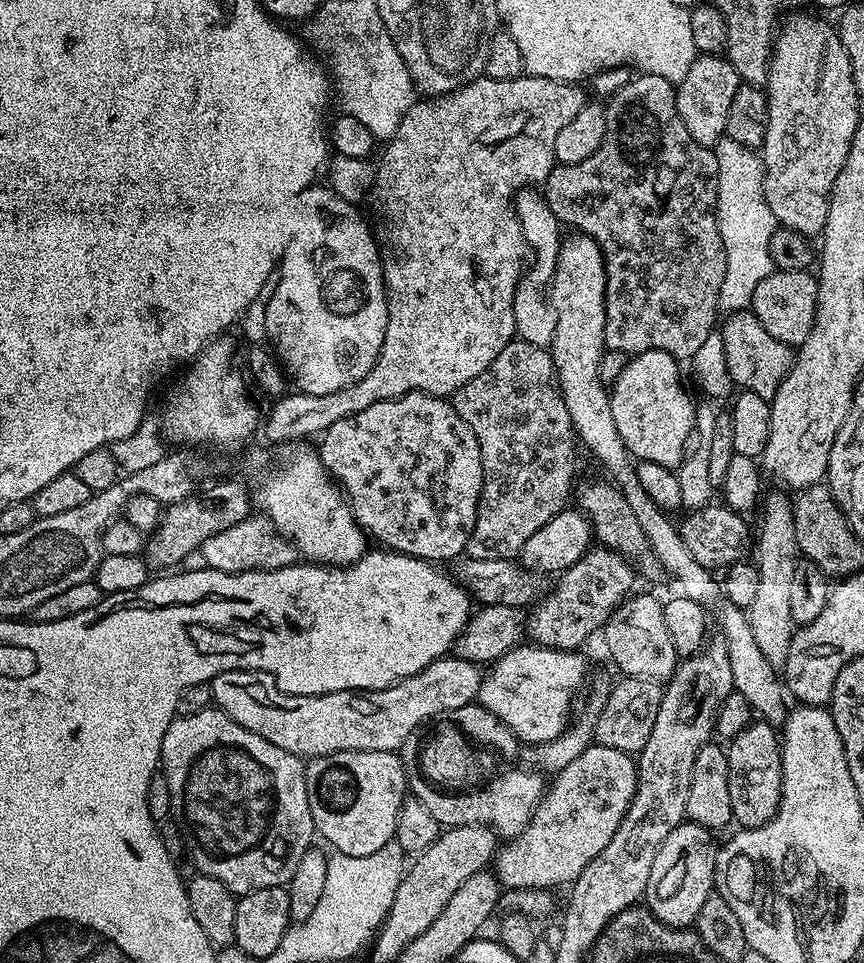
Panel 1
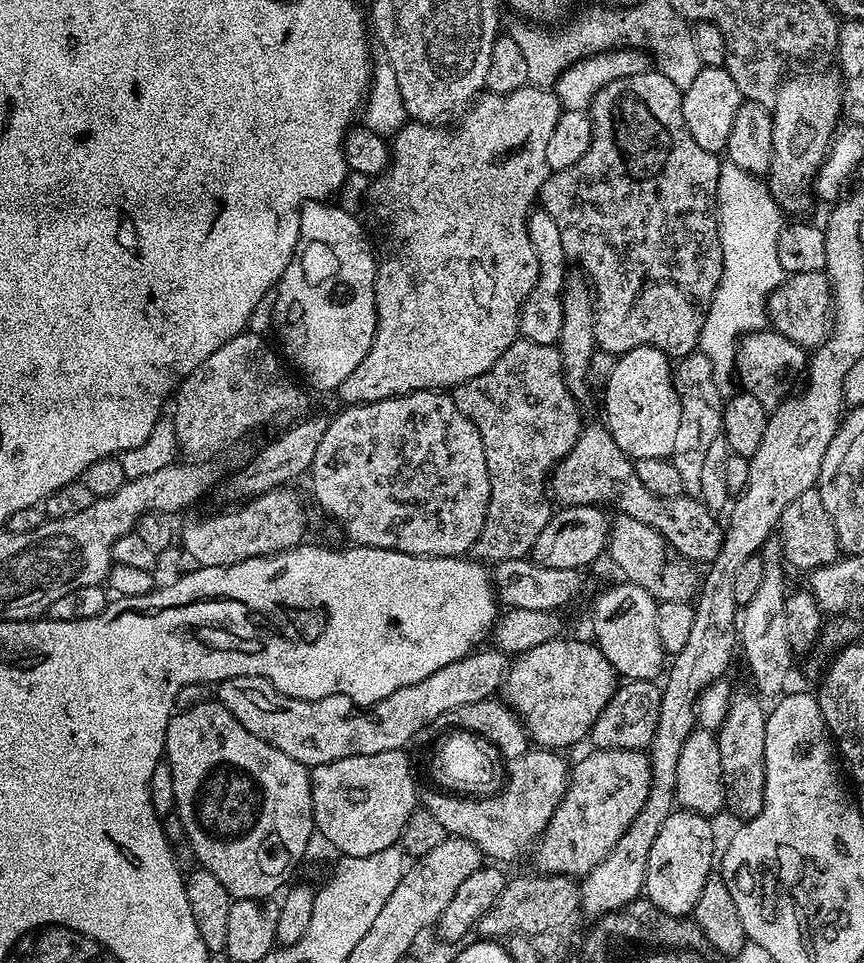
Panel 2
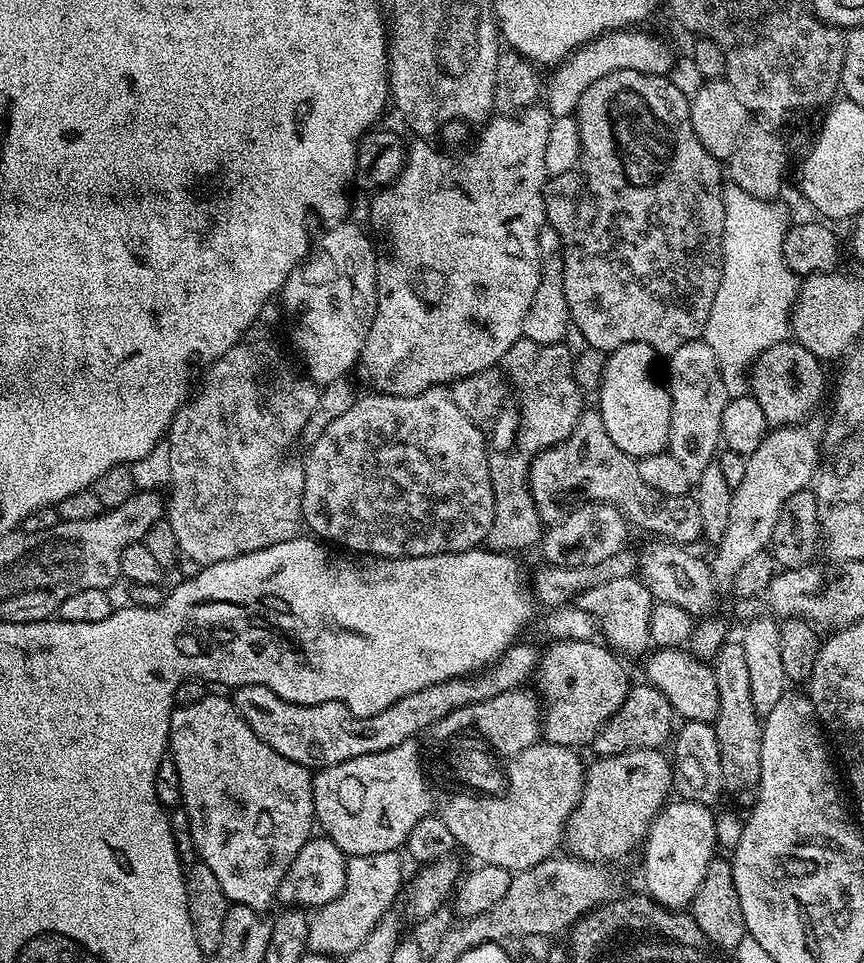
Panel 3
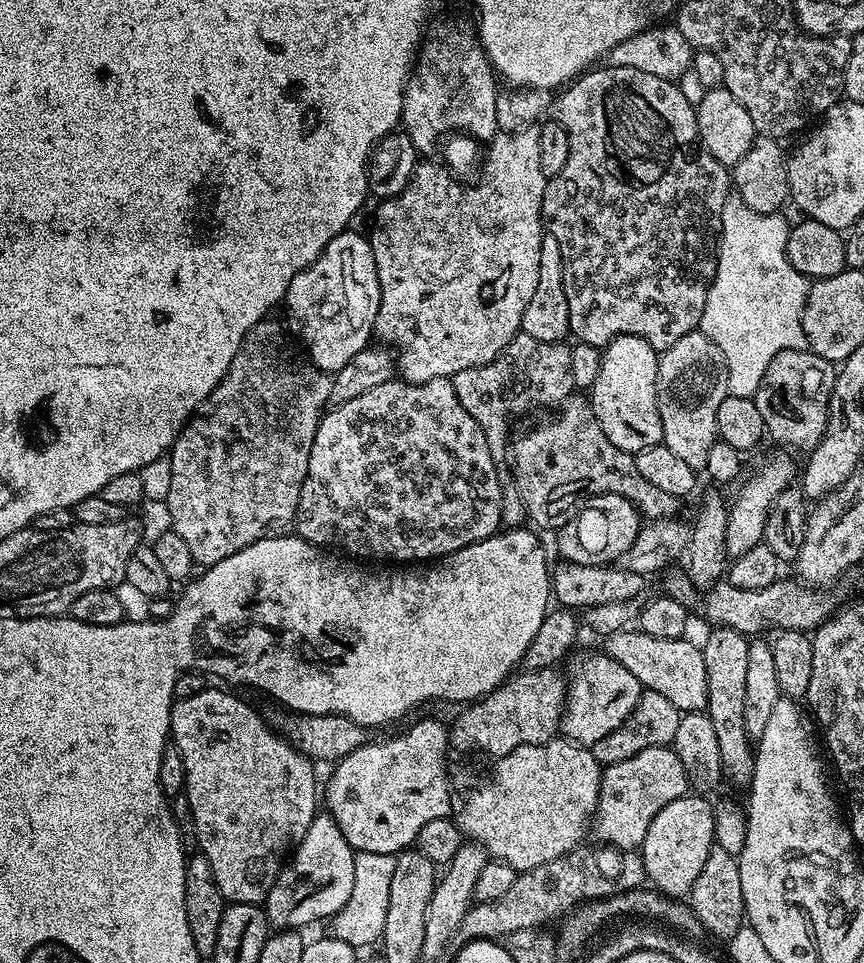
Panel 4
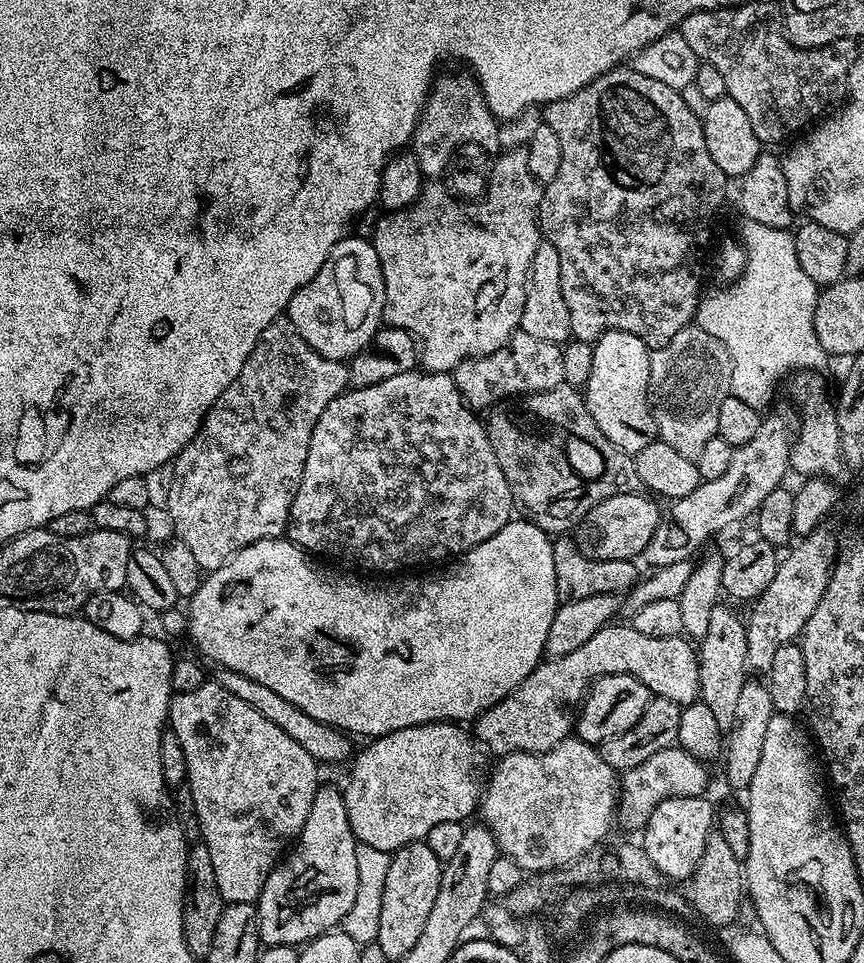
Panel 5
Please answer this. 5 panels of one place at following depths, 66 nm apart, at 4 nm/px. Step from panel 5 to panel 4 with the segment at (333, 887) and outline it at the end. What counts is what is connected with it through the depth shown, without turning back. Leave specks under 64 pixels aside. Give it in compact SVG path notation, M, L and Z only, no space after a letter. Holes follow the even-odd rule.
M326 812L317 813L267 894L264 909L269 923L280 930L298 930L332 917L346 904L353 890L354 856L355 851L342 836L332 816Z

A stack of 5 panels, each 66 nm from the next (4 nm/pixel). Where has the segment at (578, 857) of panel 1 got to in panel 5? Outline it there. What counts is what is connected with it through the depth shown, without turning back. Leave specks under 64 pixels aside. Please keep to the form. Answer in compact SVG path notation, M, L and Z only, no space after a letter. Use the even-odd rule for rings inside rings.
M673 746L666 750L658 750L651 758L646 758L634 770L623 773L622 787L618 792L618 824L624 828L643 829L650 814L666 798L690 798L704 796L708 788L708 772L705 761L691 756L685 748Z

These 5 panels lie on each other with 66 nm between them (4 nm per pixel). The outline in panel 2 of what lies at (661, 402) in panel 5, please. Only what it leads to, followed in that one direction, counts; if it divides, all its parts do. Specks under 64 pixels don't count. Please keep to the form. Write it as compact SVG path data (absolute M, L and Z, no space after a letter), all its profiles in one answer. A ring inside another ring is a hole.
M699 350L689 356L681 356L675 361L672 385L682 406L682 422L678 422L678 435L670 459L672 465L678 469L678 475L682 477L685 493L699 497L702 490L701 471L706 462L706 450L710 450L714 438L722 435L720 423L726 400L718 394L718 386L714 386L714 370L710 367L710 358L703 356Z

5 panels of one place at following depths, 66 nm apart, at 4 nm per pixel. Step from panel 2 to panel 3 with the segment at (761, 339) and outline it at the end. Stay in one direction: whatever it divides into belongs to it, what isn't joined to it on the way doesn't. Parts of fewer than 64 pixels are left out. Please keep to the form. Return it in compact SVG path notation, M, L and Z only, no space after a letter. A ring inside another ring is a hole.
M789 338L769 344L768 349L752 364L750 395L762 406L769 425L783 426L807 421L824 396L825 365L806 346Z

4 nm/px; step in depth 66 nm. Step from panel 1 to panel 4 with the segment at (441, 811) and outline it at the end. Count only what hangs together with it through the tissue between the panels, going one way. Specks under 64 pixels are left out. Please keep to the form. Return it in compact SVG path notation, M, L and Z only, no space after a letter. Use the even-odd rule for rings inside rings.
M557 738L555 740L547 740L544 744L531 744L530 746L522 746L518 750L514 750L510 754L499 757L495 761L492 773L494 779L487 789L480 792L480 795L472 796L471 799L459 805L458 811L455 813L454 819L457 826L460 827L461 833L473 844L483 844L484 849L488 851L489 857L493 860L501 860L503 864L510 865L515 868L517 873L530 870L534 866L542 866L542 862L550 862L554 858L558 858L562 854L572 851L581 843L580 840L584 836L584 831L589 831L590 821L593 819L597 804L600 803L600 774L602 765L594 758L594 754L583 744L574 744L567 738Z

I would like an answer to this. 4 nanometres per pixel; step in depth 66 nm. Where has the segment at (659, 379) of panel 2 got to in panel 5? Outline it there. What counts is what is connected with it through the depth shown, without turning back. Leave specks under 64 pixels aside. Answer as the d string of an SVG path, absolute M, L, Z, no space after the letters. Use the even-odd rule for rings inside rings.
M614 330L599 336L592 344L592 353L594 354L594 366L591 367L590 378L582 389L584 401L588 404L588 409L594 418L594 422L598 422L598 430L602 430L602 434L606 434L606 438L610 438L610 442L614 442L614 446L618 446L623 452L635 454L638 450L642 450L642 446L650 446L650 442L657 439L656 423L652 417L652 408L648 405L648 383L650 382L650 358L652 353L648 345L642 342L642 338L638 338L634 334L626 334L622 330Z

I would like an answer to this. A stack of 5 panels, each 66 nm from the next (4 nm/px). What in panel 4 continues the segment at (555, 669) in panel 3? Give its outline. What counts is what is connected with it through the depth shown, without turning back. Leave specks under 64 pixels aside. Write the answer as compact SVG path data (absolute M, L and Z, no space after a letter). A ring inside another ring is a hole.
M584 656L572 668L572 676L567 677L568 695L562 721L562 732L574 744L591 746L598 738L606 738L638 706L642 686L626 666L622 666L613 656Z

